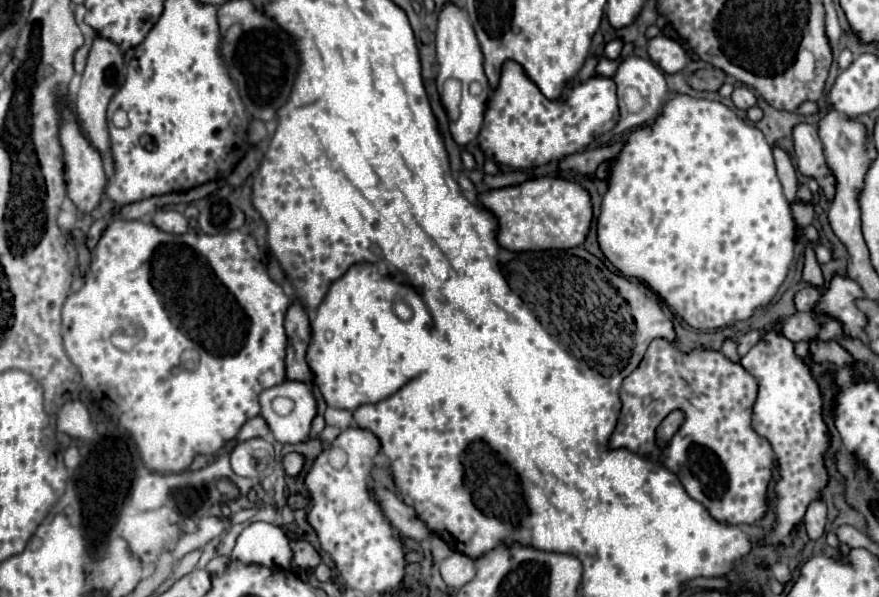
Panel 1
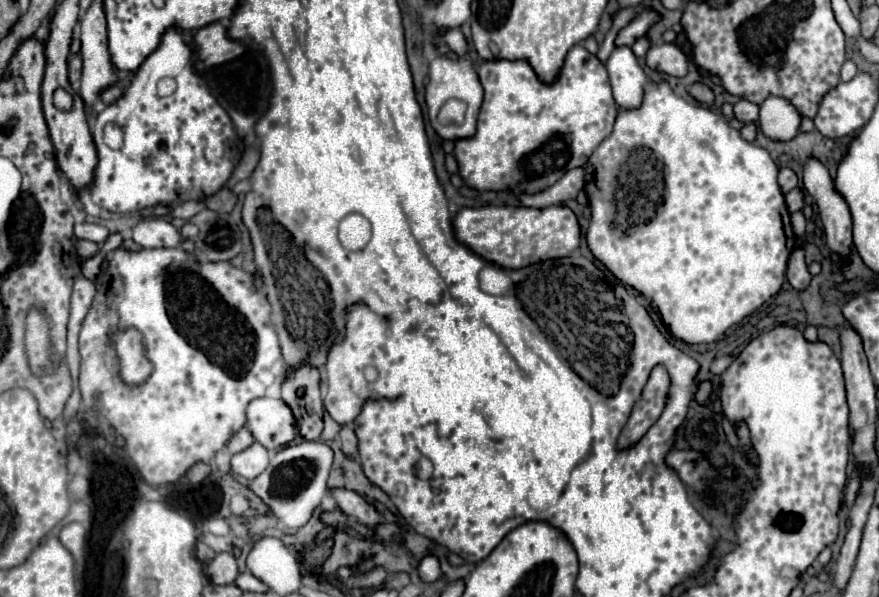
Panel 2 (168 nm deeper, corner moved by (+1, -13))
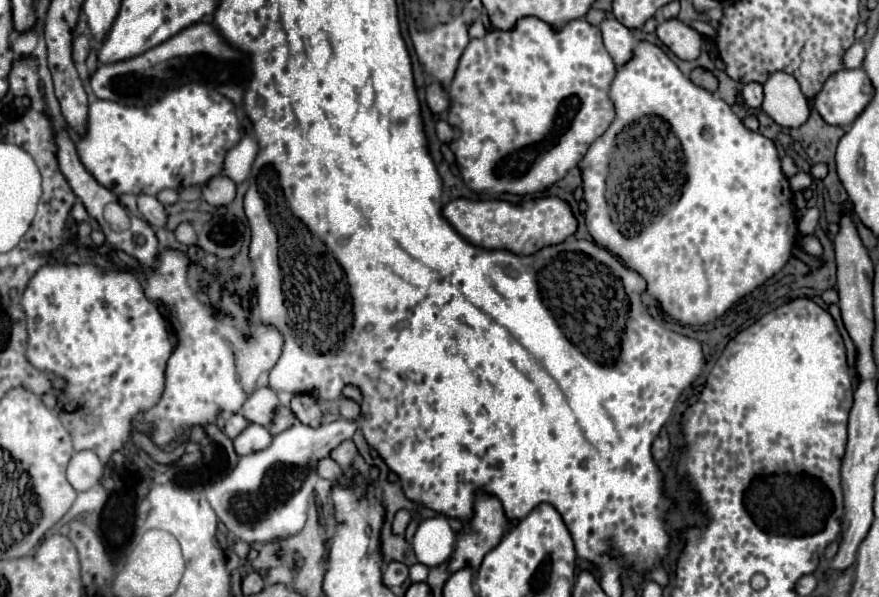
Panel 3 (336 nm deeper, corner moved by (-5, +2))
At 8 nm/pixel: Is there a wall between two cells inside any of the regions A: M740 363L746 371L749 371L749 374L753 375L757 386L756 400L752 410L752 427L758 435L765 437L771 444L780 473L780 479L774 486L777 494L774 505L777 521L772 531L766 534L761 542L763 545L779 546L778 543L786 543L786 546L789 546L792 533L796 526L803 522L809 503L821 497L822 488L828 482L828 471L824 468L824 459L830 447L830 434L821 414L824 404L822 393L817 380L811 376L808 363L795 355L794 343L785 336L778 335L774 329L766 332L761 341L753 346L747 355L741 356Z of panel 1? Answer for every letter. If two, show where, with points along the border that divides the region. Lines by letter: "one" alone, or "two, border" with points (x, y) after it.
A: one

